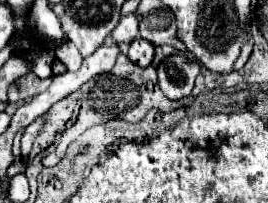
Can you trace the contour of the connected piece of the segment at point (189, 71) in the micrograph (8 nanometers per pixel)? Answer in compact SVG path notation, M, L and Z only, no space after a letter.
M167 56L159 68L159 88L171 100L181 100L191 94L195 78L199 74L199 64L185 56Z

